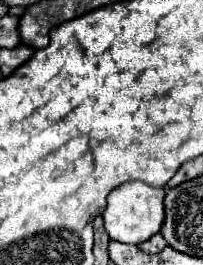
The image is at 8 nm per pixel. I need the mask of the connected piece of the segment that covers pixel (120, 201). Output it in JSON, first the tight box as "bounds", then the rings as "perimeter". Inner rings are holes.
{"bounds":[103,181,165,245],"perimeter":[[[141,181],[133,183],[123,183],[117,189],[113,189],[107,197],[107,209],[103,213],[105,219],[105,229],[113,241],[129,243],[129,245],[141,245],[149,237],[161,231],[161,225],[165,221],[165,189],[155,189],[149,187]]]}

